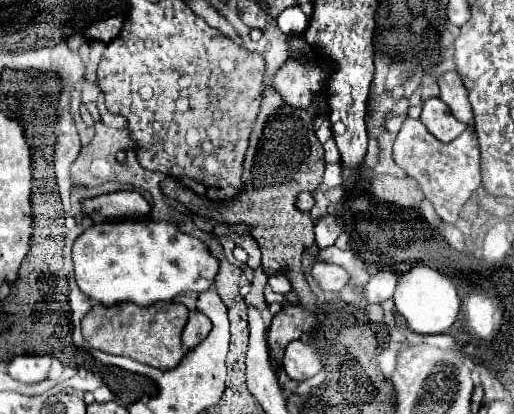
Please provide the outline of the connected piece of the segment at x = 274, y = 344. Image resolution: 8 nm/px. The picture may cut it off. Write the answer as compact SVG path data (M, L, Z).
M293 304L285 306L279 314L273 316L273 322L267 334L267 344L269 344L269 354L275 366L281 366L285 346L291 340L301 338L303 332L309 332L313 328L311 324L313 320L315 320L315 314L307 316L307 312L299 312L299 308L295 308Z

